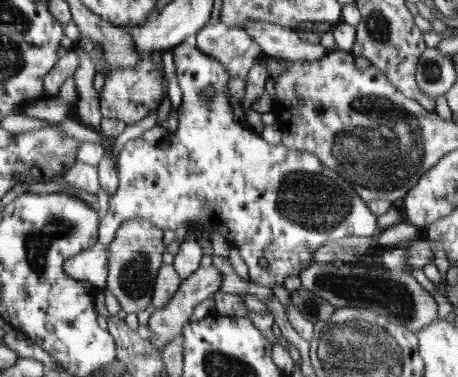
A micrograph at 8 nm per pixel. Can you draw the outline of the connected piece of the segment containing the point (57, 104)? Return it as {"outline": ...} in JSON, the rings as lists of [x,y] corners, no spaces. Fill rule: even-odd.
{"outline":[[[69,77],[63,83],[60,93],[46,100],[29,103],[29,107],[23,107],[19,113],[47,124],[59,124],[73,114],[76,100],[76,84],[74,78]]]}

